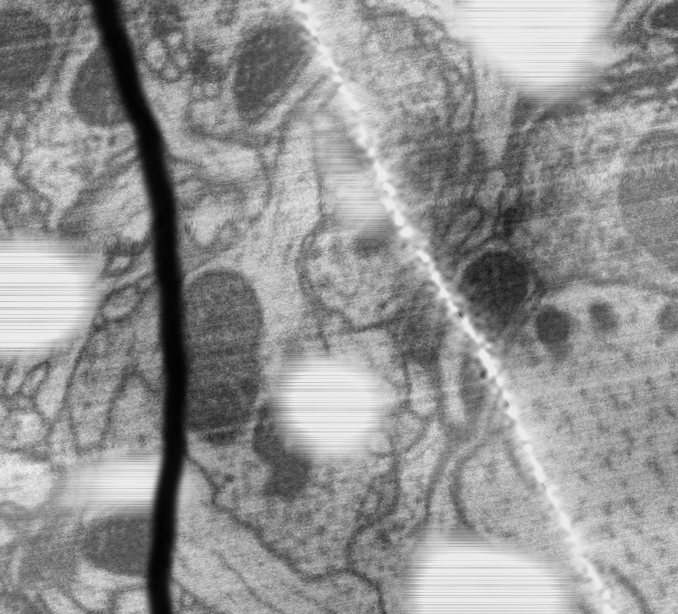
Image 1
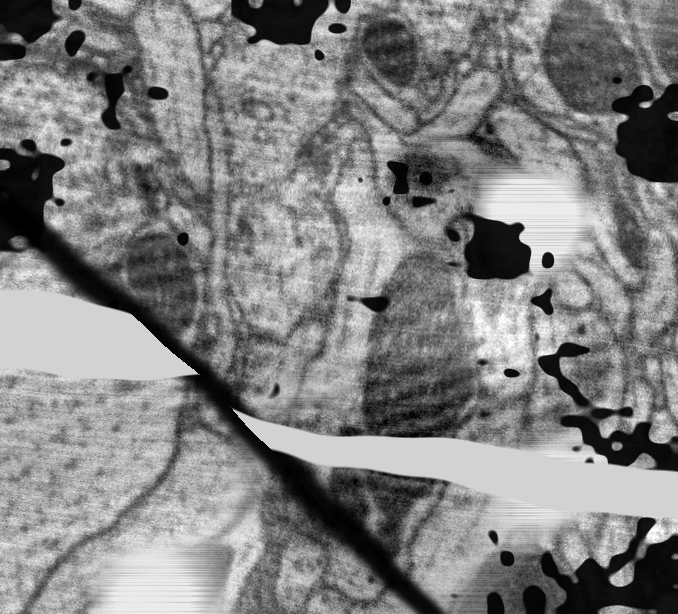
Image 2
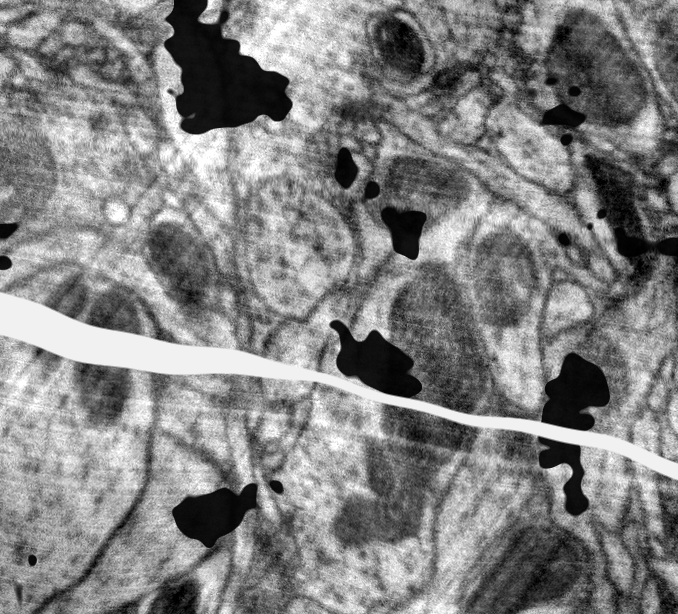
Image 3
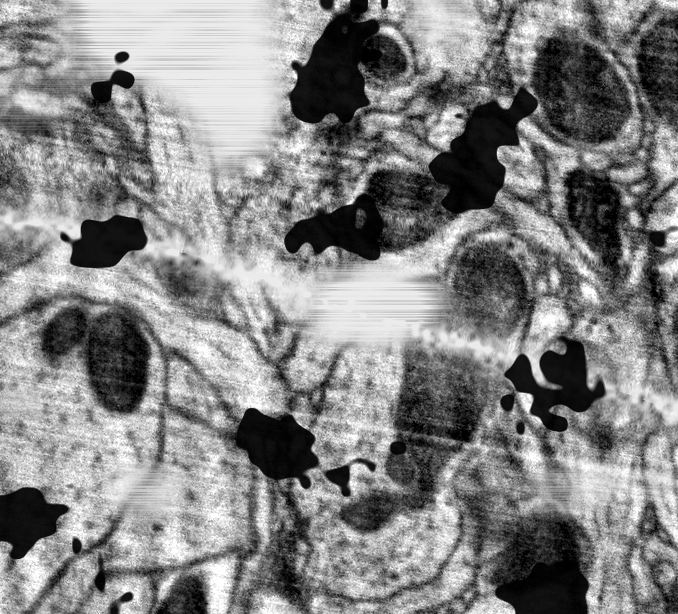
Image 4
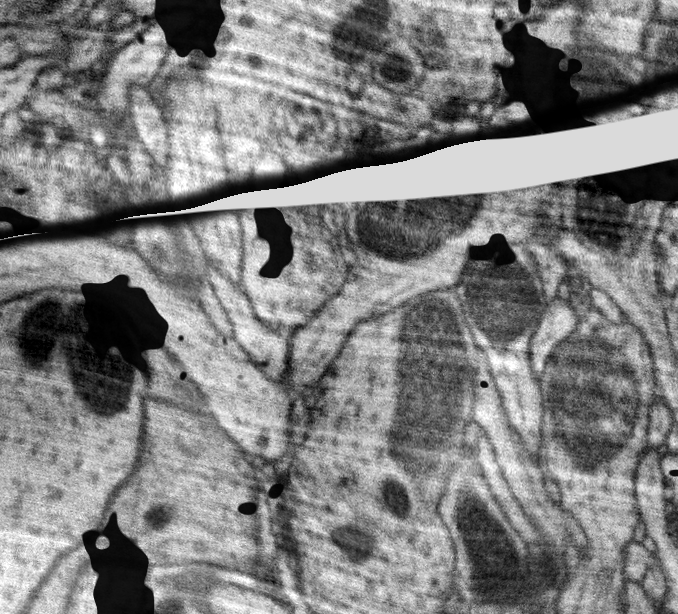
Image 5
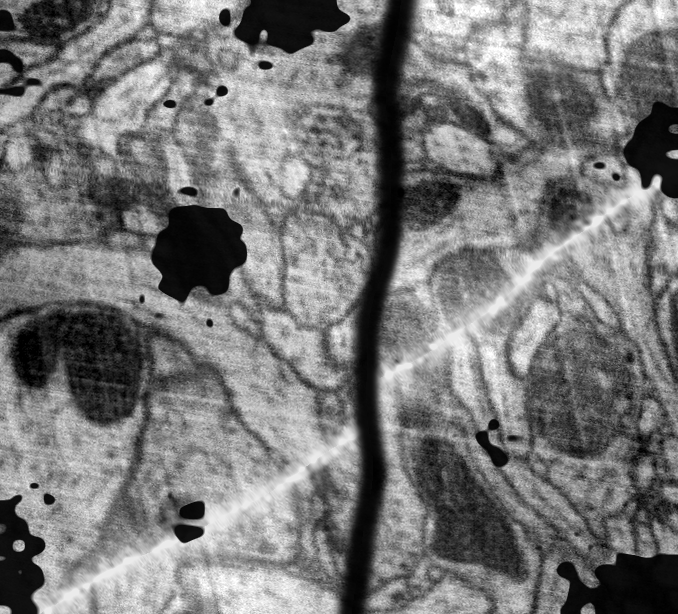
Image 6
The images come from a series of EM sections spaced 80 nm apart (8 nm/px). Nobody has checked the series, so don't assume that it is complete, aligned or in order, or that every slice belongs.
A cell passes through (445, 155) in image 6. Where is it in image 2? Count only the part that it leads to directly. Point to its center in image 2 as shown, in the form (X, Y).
(547, 156)

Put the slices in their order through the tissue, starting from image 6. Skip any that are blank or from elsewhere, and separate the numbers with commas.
6, 5, 4, 3, 2, 1

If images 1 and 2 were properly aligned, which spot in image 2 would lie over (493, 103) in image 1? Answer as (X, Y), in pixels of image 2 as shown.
(178, 75)

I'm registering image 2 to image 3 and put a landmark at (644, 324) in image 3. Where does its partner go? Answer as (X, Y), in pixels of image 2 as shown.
(642, 309)

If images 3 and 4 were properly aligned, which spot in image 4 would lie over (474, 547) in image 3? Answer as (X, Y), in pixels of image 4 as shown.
(493, 522)

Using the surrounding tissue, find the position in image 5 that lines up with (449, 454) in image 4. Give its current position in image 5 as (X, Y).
(439, 473)

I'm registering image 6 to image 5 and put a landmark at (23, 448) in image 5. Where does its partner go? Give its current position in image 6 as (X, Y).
(27, 458)

